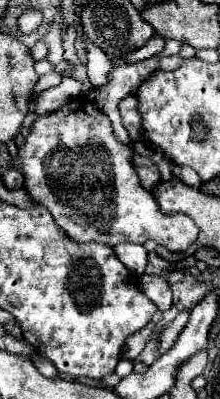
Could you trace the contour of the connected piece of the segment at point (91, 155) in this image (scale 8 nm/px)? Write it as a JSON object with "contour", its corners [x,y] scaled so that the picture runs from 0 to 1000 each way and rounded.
{"contour":[[[364,248],[300,258],[282,273],[227,288],[173,293],[136,318],[109,363],[82,368],[82,393],[109,439],[109,474],[145,489],[164,509],[200,514],[236,534],[273,574],[309,584],[309,594],[327,594],[336,604],[355,609],[436,604],[518,619],[555,604],[655,609],[691,599],[718,614],[755,619],[764,629],[791,634],[845,629],[900,594],[891,559],[836,534],[736,534],[700,489],[636,464],[636,449],[600,414],[600,388],[609,378],[518,343],[491,293],[427,258],[418,263],[373,258]]]}

